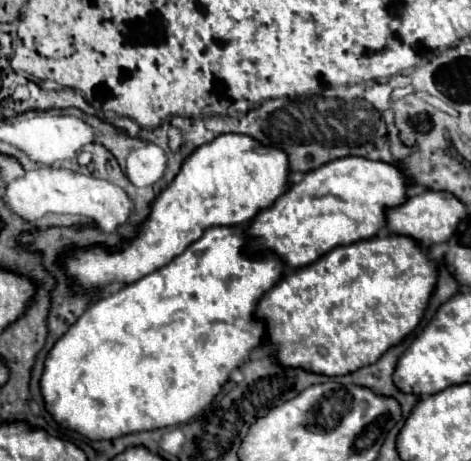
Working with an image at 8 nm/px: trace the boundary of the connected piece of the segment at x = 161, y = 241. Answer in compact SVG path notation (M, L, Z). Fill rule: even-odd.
M223 134L215 138L211 144L197 148L181 166L181 172L175 180L155 198L151 204L153 212L149 220L143 224L139 238L125 244L121 252L109 252L103 248L89 248L89 250L75 250L71 258L65 260L67 276L75 280L77 292L91 292L103 288L109 282L125 282L131 284L153 270L163 268L169 264L177 254L181 254L189 244L203 236L207 228L213 226L235 226L235 224L249 224L261 210L273 206L273 202L285 194L289 188L289 156L273 146L263 146L259 140L247 134Z

